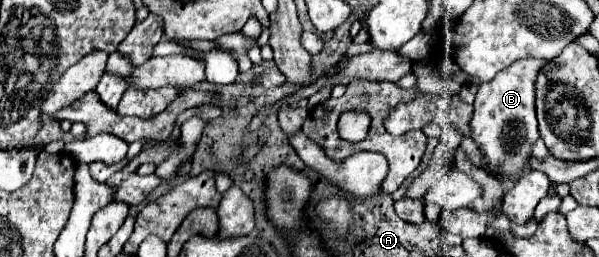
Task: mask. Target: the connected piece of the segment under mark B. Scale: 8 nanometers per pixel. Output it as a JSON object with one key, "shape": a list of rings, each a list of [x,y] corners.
{"shape":[[[526,58],[518,60],[494,82],[486,82],[478,88],[476,100],[474,100],[474,116],[470,120],[470,134],[474,142],[478,142],[478,148],[482,150],[486,164],[500,172],[490,172],[490,176],[498,178],[500,182],[516,182],[524,170],[530,166],[532,158],[532,146],[540,138],[538,134],[538,120],[536,120],[536,108],[534,108],[534,82],[536,74],[542,68],[544,60]]]}

